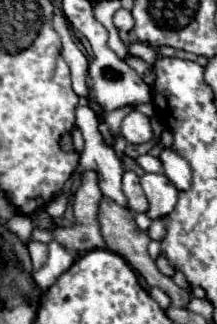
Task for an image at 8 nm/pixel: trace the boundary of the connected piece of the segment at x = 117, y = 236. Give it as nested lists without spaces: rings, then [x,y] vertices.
[[[102,198],[102,200],[100,200],[100,206],[98,206],[98,222],[100,222],[102,238],[104,238],[106,246],[108,246],[112,252],[120,254],[136,272],[140,272],[140,274],[144,276],[144,280],[146,280],[150,286],[162,288],[162,290],[172,298],[172,304],[174,304],[174,306],[180,306],[180,308],[186,306],[186,300],[190,300],[188,292],[182,290],[180,286],[176,286],[172,278],[164,276],[164,274],[156,268],[154,260],[148,256],[150,238],[148,238],[146,232],[136,232],[136,224],[132,224],[132,212],[130,212],[128,208],[120,208],[116,202],[112,202],[112,200],[108,200],[108,198]]]

